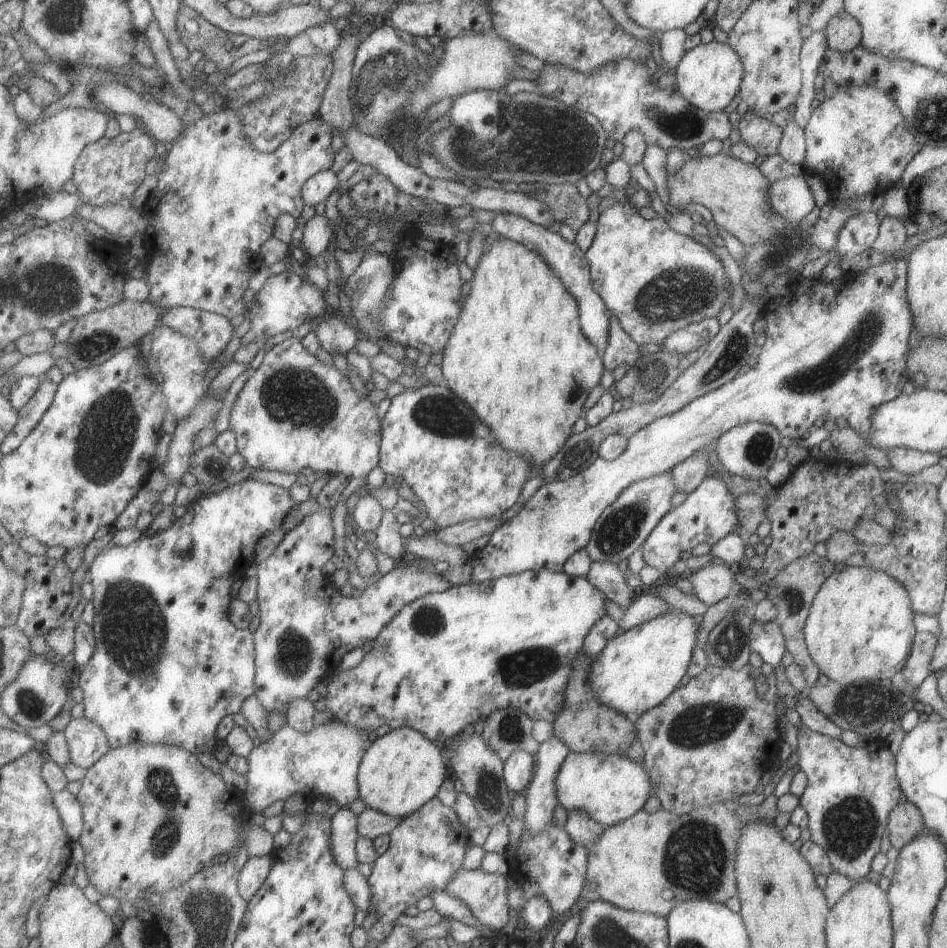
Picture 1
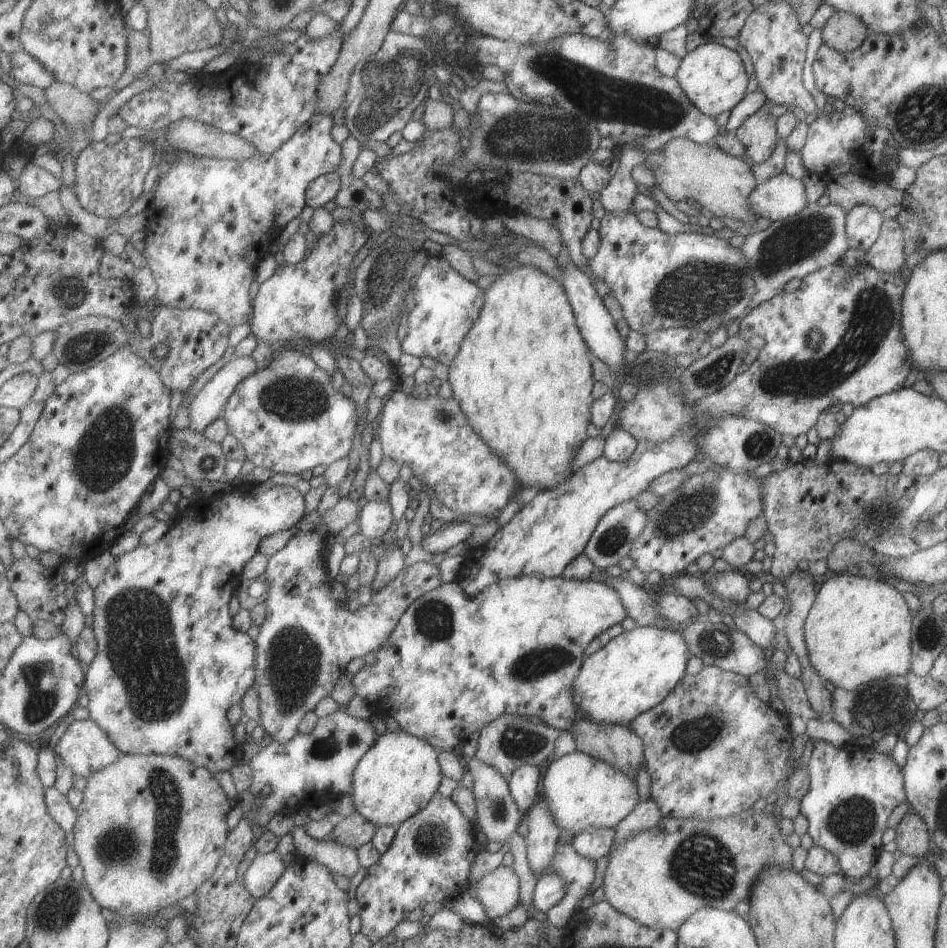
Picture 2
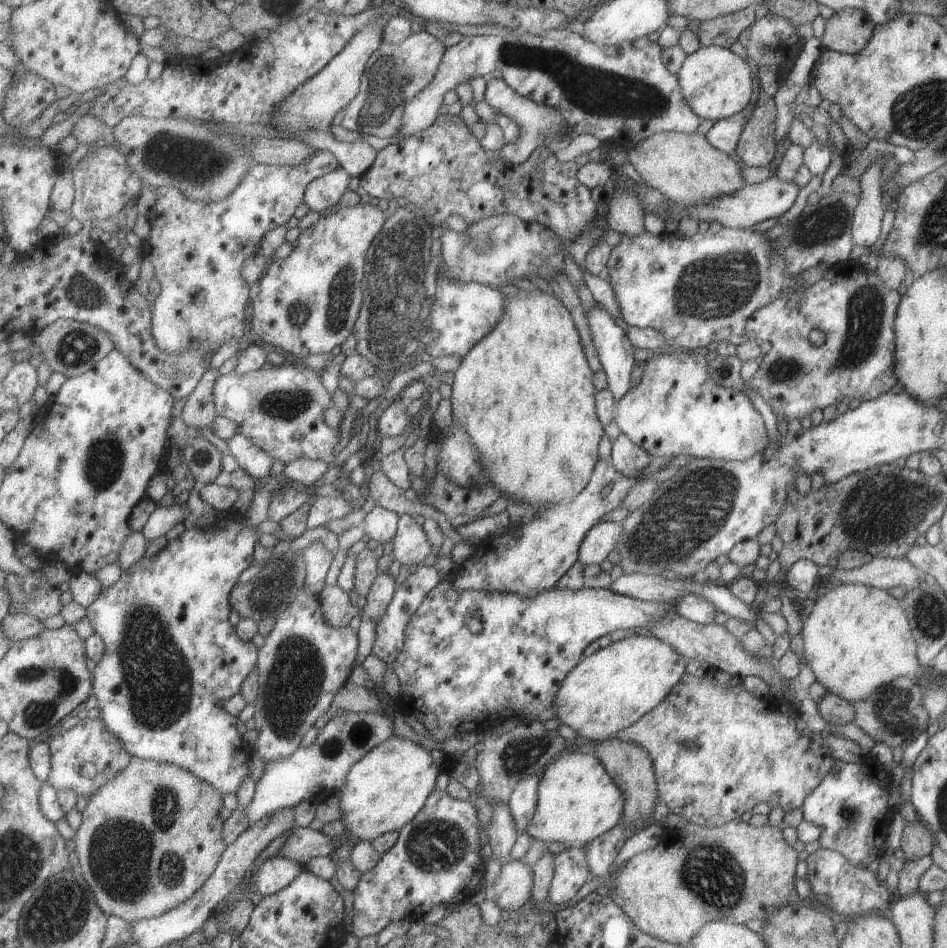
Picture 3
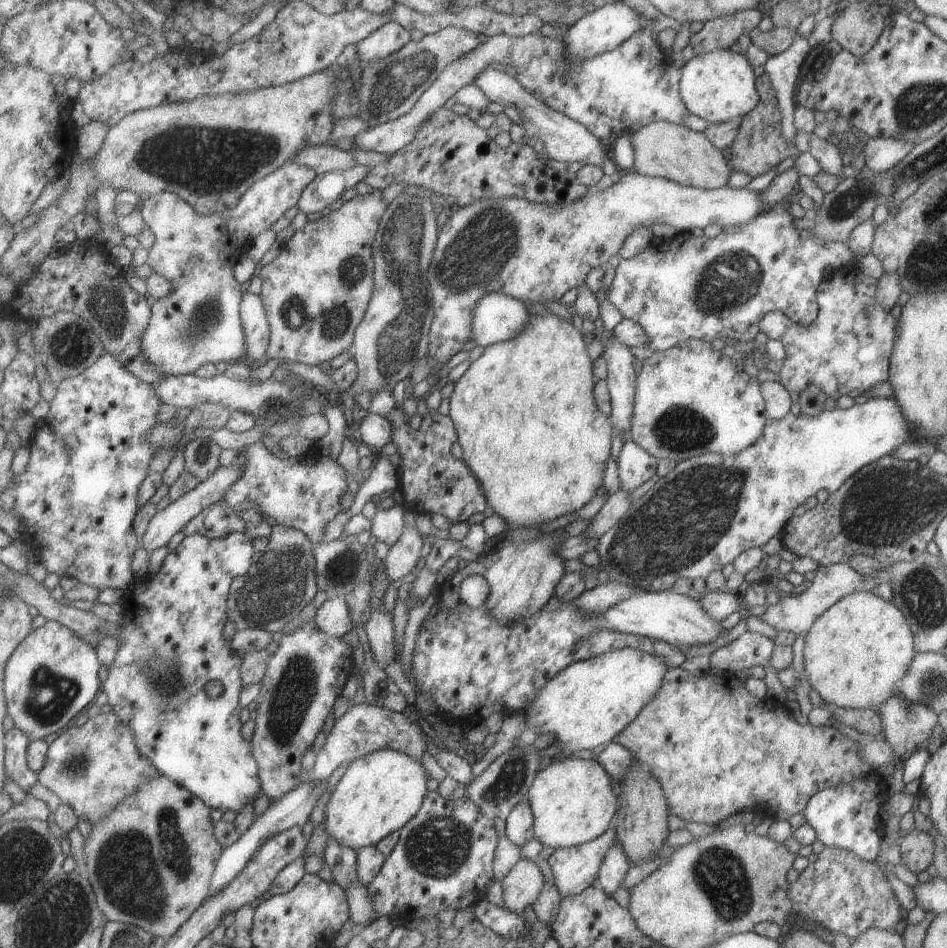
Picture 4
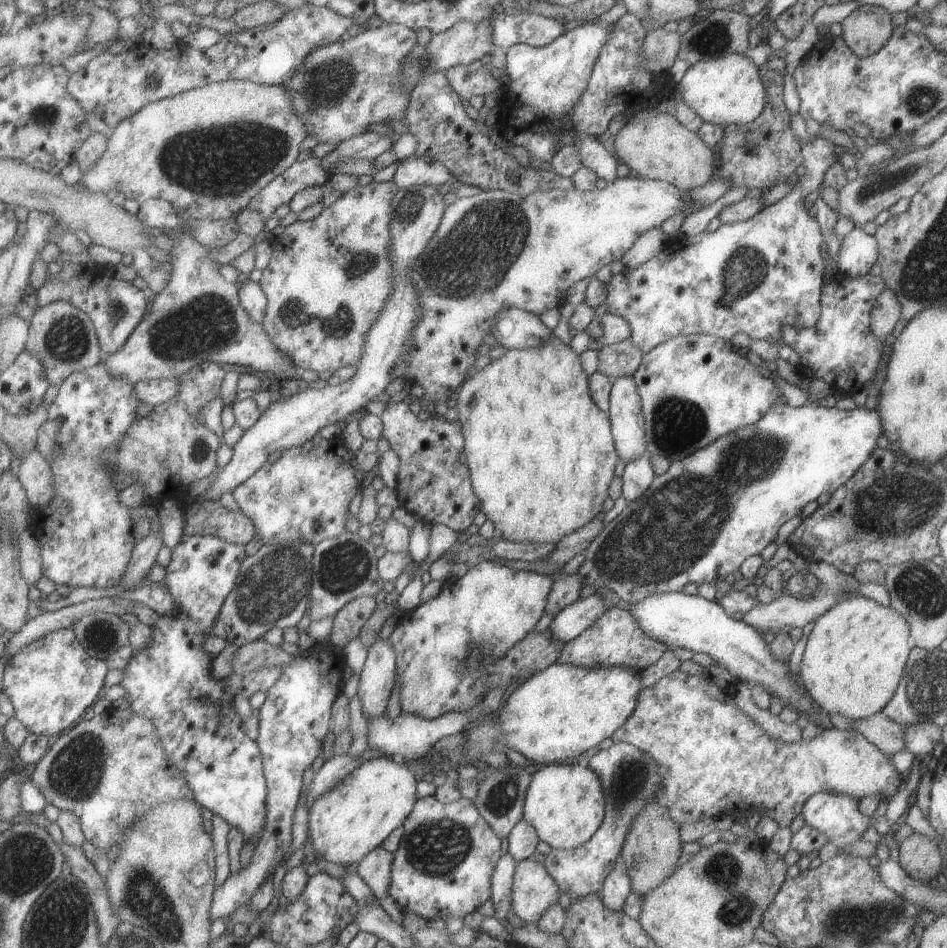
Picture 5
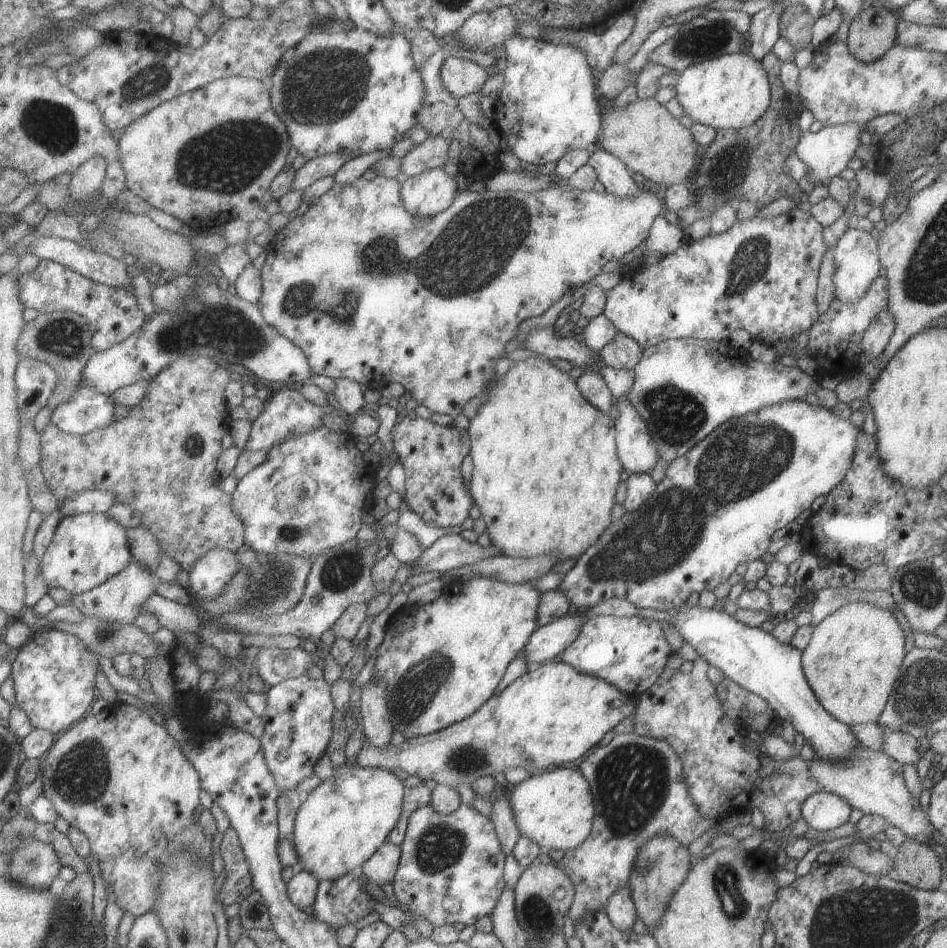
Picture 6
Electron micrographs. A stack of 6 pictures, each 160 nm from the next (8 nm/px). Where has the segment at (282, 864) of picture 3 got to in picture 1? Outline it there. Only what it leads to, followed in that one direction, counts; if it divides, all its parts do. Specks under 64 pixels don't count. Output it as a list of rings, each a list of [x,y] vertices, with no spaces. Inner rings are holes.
[[[272,853],[250,857],[240,872],[239,888],[244,899],[250,901],[262,888],[273,870],[275,859]]]

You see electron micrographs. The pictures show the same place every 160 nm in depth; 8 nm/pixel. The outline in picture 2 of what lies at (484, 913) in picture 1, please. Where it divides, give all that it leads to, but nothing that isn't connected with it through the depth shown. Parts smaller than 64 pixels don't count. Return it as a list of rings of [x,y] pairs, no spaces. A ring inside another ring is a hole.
[[[501,865],[468,886],[470,896],[483,906],[490,920],[506,915],[518,905],[518,890],[517,874]]]

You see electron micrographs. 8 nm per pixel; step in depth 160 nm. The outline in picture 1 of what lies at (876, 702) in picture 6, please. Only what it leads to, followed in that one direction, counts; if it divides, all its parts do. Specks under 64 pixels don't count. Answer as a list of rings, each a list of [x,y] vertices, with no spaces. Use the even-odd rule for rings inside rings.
[[[846,566],[840,572],[833,571],[815,593],[804,622],[804,641],[818,671],[829,681],[846,685],[855,681],[890,679],[900,672],[909,654],[915,634],[913,615],[908,592],[894,578],[871,567]]]

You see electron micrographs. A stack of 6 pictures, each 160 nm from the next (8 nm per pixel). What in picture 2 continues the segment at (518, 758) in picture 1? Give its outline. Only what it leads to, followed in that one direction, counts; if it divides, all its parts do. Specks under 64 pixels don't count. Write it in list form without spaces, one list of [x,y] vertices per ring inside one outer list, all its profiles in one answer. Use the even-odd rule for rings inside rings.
[[[523,764],[515,768],[507,780],[509,793],[521,814],[527,813],[529,806],[539,794],[539,770],[537,766]]]

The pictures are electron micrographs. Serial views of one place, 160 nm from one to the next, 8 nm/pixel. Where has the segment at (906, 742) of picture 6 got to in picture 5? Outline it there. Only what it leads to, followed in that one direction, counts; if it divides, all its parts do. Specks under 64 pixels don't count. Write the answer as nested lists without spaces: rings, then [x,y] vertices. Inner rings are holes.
[[[882,711],[854,722],[853,730],[865,737],[883,754],[894,755],[900,750],[907,750],[904,741],[904,728],[887,718]]]

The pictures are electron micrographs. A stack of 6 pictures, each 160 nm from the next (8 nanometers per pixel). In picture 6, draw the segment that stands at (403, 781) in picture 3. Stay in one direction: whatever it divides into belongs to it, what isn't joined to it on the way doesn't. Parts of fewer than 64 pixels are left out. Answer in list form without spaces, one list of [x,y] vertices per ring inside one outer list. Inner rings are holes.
[[[357,767],[323,780],[308,796],[304,796],[296,816],[294,849],[300,865],[297,870],[309,871],[320,881],[337,880],[347,873],[355,873],[356,868],[365,864],[390,837],[401,814],[403,793],[403,784],[393,772],[375,767]]]

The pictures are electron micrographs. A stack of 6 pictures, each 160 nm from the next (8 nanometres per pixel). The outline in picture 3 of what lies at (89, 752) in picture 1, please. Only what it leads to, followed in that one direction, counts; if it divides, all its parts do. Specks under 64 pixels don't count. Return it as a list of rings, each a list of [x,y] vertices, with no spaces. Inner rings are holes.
[[[85,718],[73,728],[56,733],[50,743],[52,750],[52,771],[48,782],[58,791],[65,789],[76,792],[90,802],[106,784],[117,778],[132,761],[132,754],[123,741],[107,728],[101,719]]]

